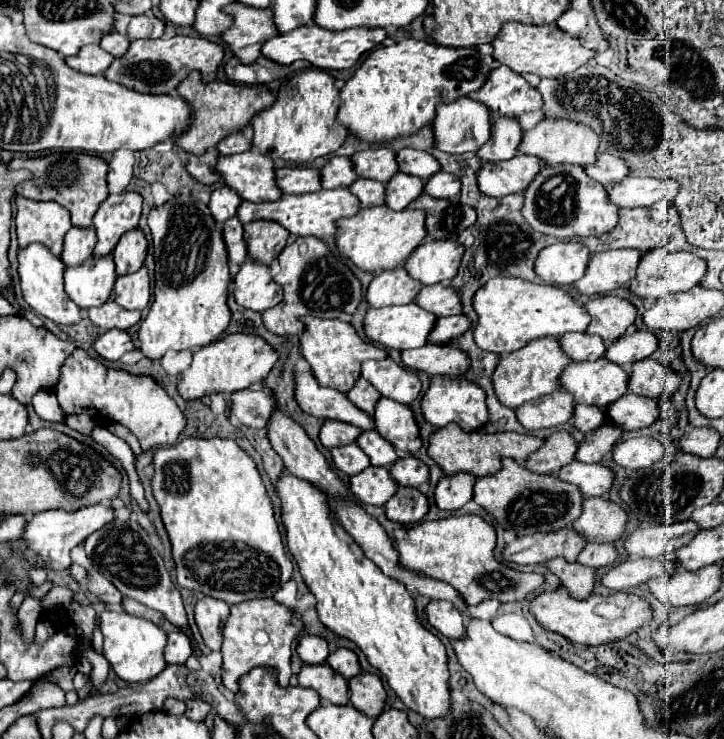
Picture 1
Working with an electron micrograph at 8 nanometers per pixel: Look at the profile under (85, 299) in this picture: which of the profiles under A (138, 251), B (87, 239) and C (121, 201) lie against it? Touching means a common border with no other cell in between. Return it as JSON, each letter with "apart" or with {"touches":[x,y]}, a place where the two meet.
{"A":{"touches":[114,264]},"B":{"touches":[80,263]},"C":{"touches":[101,256]}}

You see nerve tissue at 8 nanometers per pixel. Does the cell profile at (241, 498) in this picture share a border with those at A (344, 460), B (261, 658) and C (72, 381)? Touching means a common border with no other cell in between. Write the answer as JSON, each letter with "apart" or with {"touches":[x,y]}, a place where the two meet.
{"A":"apart","B":{"touches":[251,599]},"C":{"touches":[169,445]}}

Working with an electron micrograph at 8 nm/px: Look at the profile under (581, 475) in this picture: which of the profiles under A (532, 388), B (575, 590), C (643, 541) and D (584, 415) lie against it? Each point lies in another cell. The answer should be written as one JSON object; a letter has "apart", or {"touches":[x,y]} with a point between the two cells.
{"A":"apart","B":"apart","C":"apart","D":"apart"}

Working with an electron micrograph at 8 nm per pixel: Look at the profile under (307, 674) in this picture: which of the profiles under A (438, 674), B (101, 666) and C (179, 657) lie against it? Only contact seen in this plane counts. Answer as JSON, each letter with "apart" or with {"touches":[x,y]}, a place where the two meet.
{"A":"apart","B":"apart","C":"apart"}

